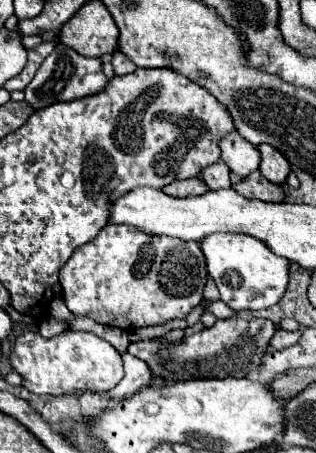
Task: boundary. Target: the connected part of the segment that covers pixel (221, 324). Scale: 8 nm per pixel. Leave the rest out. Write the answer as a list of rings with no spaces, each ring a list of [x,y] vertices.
[[[232,316],[226,320],[218,320],[212,328],[204,328],[202,332],[184,338],[176,344],[168,344],[162,338],[132,342],[128,346],[128,354],[148,362],[152,374],[164,378],[168,382],[176,380],[192,380],[192,378],[228,378],[228,376],[248,376],[252,370],[258,370],[262,358],[270,346],[270,336],[276,332],[276,326],[264,318],[244,320],[240,316]]]

